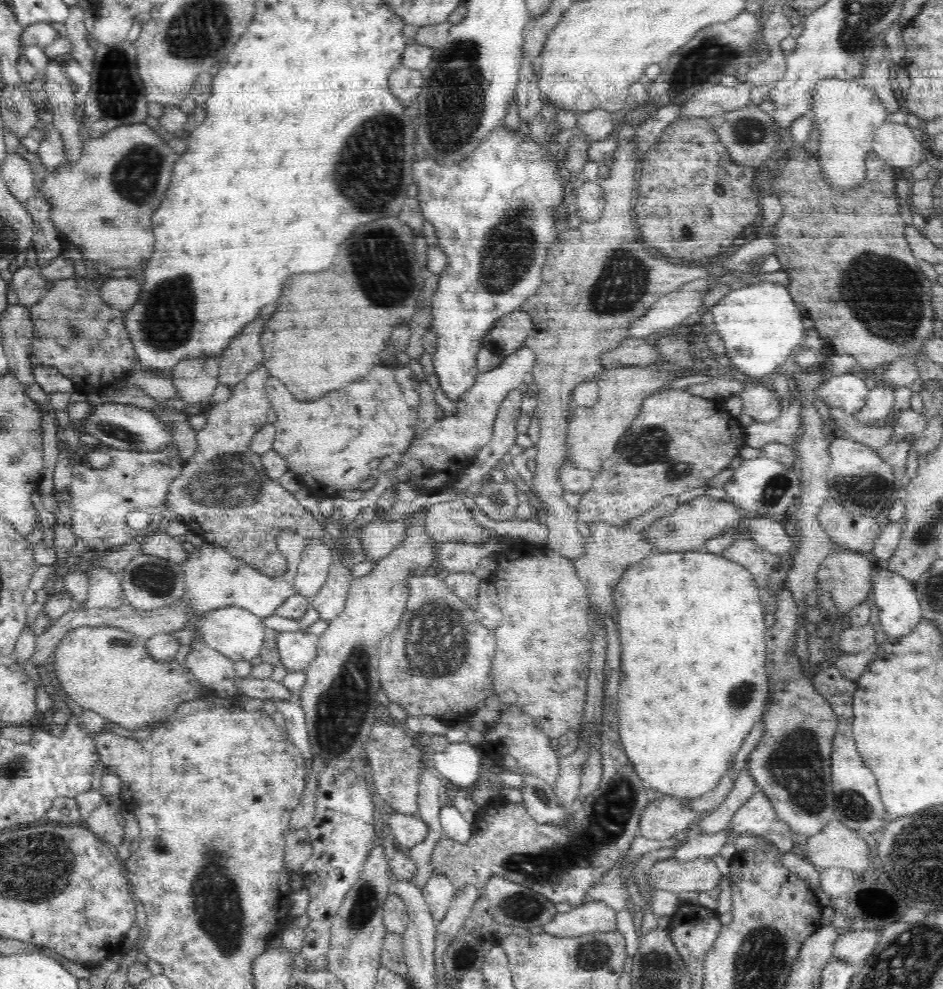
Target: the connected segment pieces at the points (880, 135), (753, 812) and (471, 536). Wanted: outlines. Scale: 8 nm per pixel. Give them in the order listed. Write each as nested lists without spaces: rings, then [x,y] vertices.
[[[884,122],[875,132],[874,151],[897,171],[922,163],[924,143],[918,141],[907,125]]]
[[[761,791],[750,796],[746,804],[738,808],[729,828],[734,834],[754,834],[771,841],[779,852],[791,852],[797,844],[793,830],[775,811],[769,798]]]
[[[457,498],[427,508],[424,518],[426,533],[437,544],[445,542],[478,544],[495,536],[476,522],[470,509]]]

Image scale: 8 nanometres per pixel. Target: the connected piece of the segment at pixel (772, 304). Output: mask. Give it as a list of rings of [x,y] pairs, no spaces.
[[[775,282],[750,284],[731,290],[712,308],[708,316],[708,320],[712,320],[712,330],[717,332],[724,342],[725,356],[730,358],[731,366],[742,375],[754,378],[761,378],[776,372],[780,364],[795,357],[795,353],[805,338],[802,318],[803,310],[793,301],[788,288]]]

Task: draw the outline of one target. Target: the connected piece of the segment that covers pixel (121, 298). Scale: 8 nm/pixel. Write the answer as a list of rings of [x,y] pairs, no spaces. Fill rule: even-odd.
[[[111,277],[99,289],[102,300],[112,309],[129,311],[136,304],[141,284],[132,277]]]

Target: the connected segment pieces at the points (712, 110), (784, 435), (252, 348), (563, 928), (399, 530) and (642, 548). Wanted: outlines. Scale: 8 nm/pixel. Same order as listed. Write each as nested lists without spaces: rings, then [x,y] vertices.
[[[739,79],[734,87],[714,85],[699,90],[682,104],[677,119],[714,118],[719,112],[734,111],[751,103],[750,90],[754,86]]]
[[[790,395],[784,401],[778,418],[768,422],[756,422],[743,427],[745,446],[764,449],[770,442],[794,446],[799,440],[801,428],[801,404],[799,398]]]
[[[266,320],[248,324],[240,336],[219,356],[219,384],[232,386],[245,379],[264,358],[260,348],[260,334]]]
[[[588,901],[573,906],[570,911],[557,913],[544,931],[554,937],[580,937],[592,932],[612,932],[617,930],[616,911],[598,901]]]
[[[378,516],[372,523],[360,528],[361,534],[359,539],[361,540],[361,546],[365,550],[365,554],[368,560],[378,561],[390,554],[406,538],[407,520],[400,519],[393,521],[383,521]]]
[[[598,522],[589,525],[589,529],[591,535],[585,537],[584,554],[582,558],[576,558],[573,563],[577,575],[586,587],[591,610],[609,615],[615,610],[613,595],[622,574],[630,566],[644,560],[647,555],[657,550],[646,540],[644,534],[631,532],[628,522],[625,527]]]

